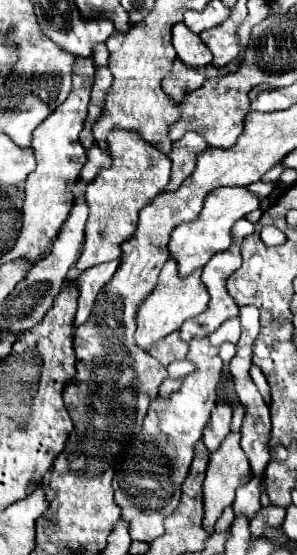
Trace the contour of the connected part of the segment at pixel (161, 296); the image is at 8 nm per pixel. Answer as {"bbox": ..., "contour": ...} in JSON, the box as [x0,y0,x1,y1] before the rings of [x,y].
{"bbox":[136,259,208,351],"contour":[[[168,259],[160,271],[160,281],[158,285],[154,287],[154,291],[144,299],[144,303],[140,305],[138,309],[138,315],[136,315],[136,323],[138,323],[138,329],[136,329],[136,345],[144,351],[152,349],[162,337],[170,335],[172,331],[178,331],[180,325],[202,313],[208,305],[208,291],[206,287],[202,285],[200,281],[200,271],[196,273],[190,273],[188,277],[180,279],[178,273],[176,273],[176,261]]]}

